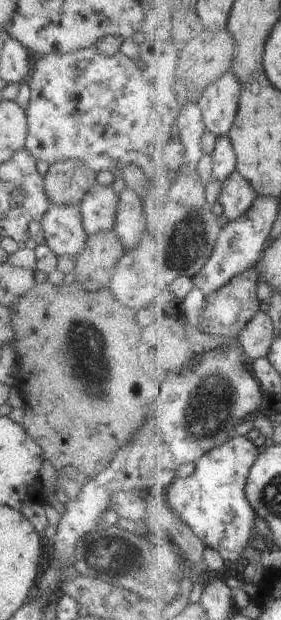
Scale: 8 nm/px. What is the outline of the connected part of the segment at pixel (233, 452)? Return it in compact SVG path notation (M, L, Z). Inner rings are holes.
M235 437L222 447L214 448L196 464L195 472L184 477L175 477L161 482L177 514L194 530L208 547L217 550L223 559L239 562L247 546L253 547L257 536L258 512L247 496L247 483L251 469L261 455L259 446L247 437Z

